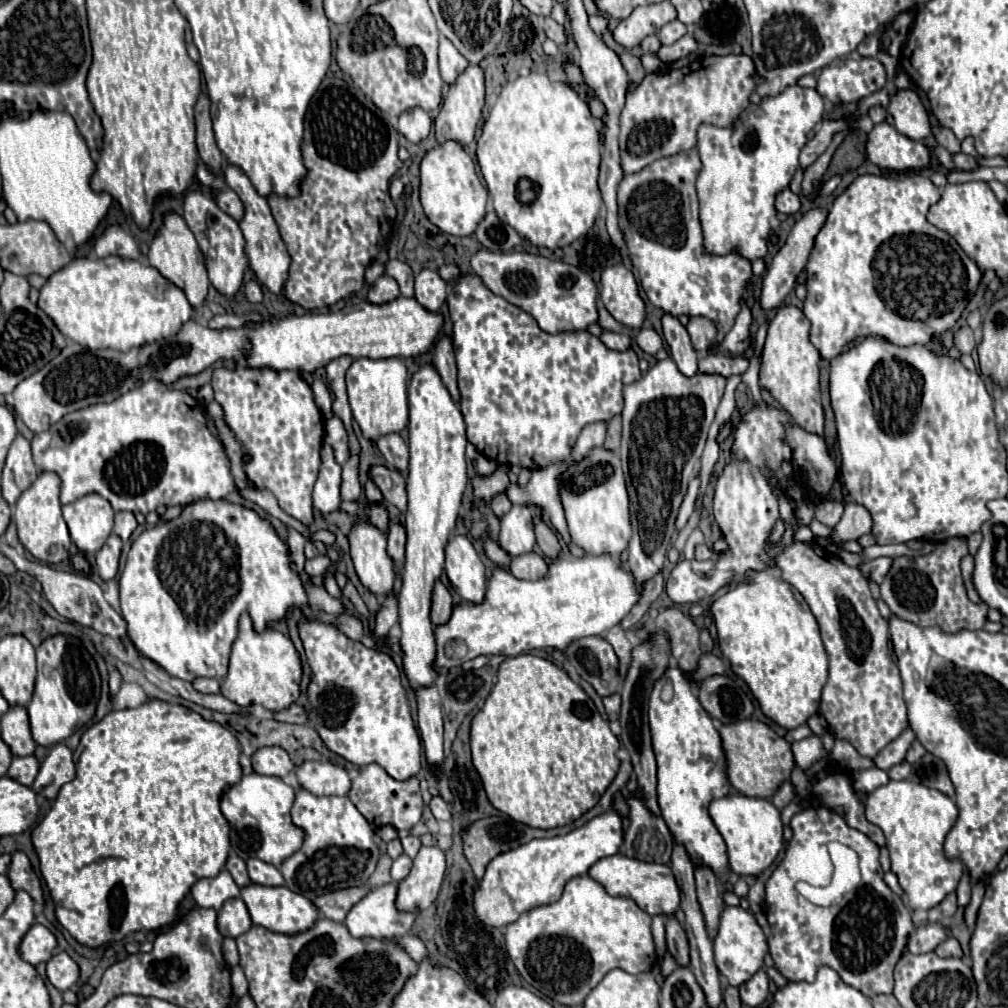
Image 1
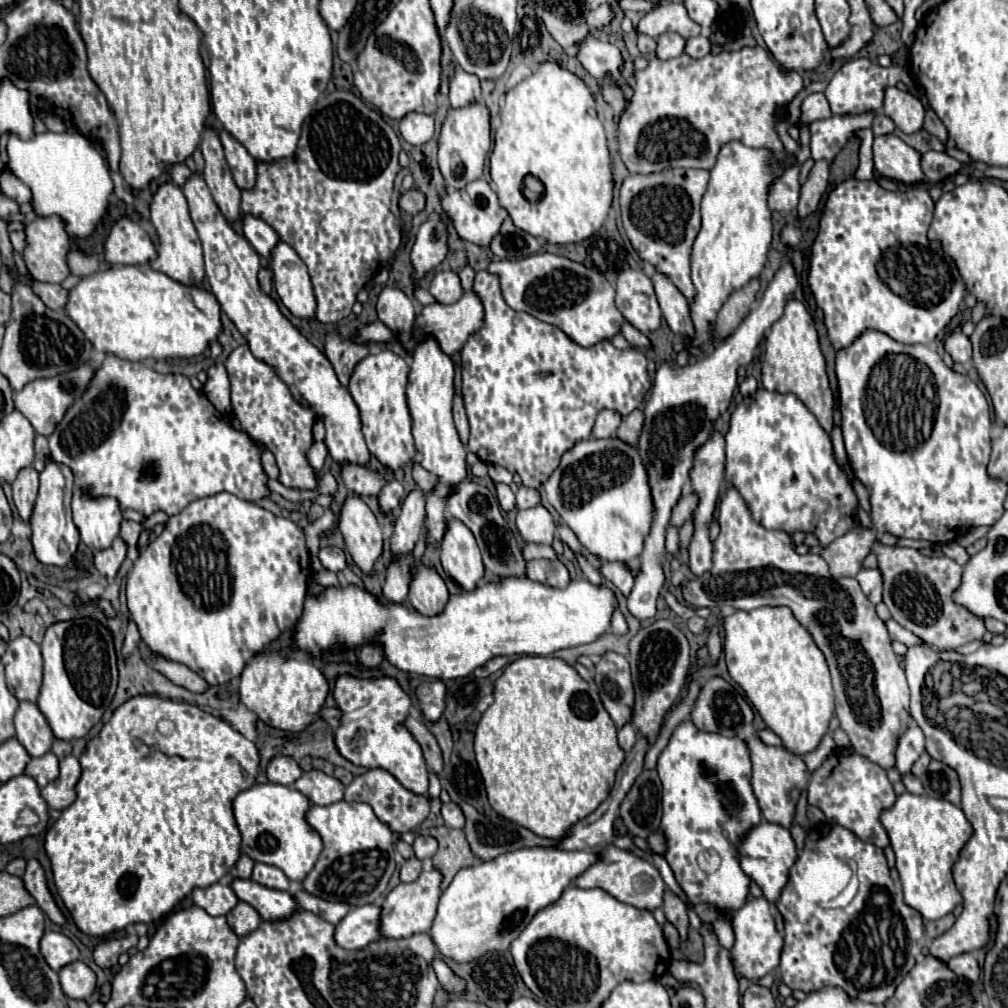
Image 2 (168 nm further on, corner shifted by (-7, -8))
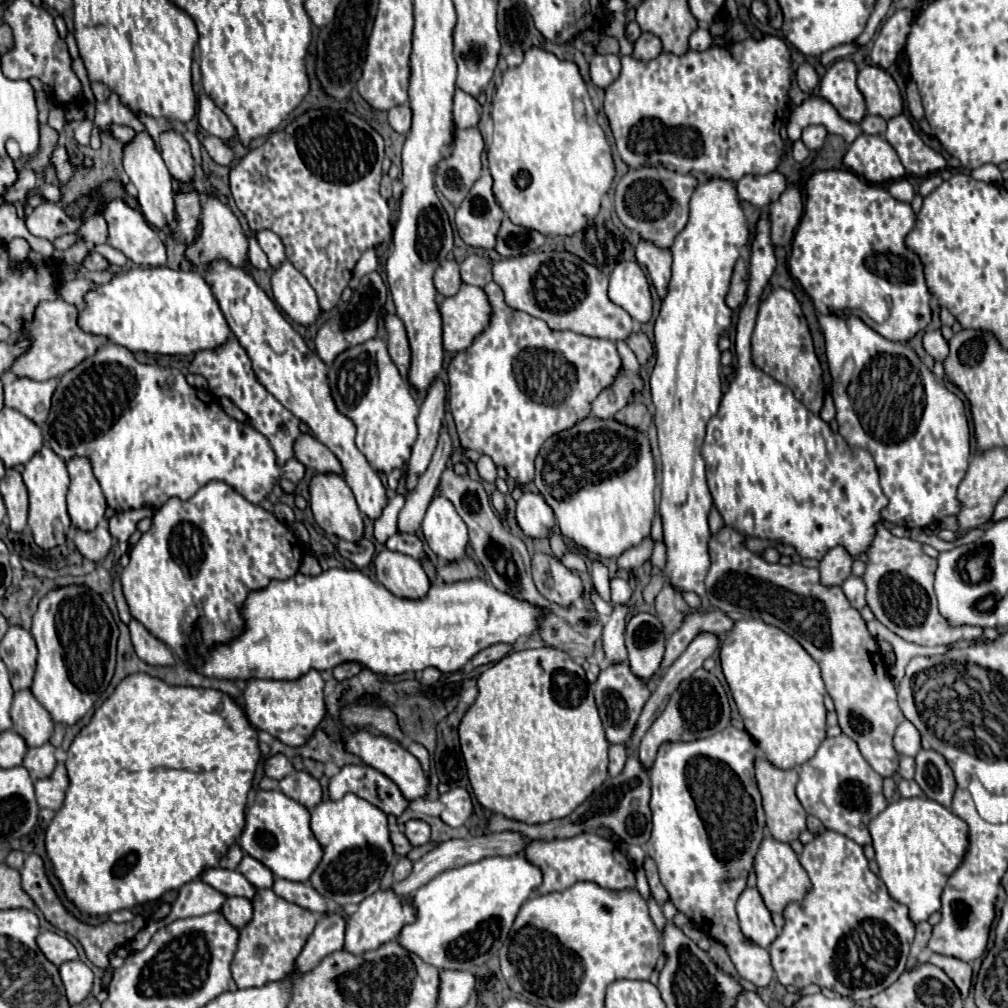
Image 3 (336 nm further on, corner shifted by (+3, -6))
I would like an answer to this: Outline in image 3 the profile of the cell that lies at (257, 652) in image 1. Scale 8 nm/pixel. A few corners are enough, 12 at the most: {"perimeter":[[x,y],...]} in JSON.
{"perimeter":[[250,678],[250,724],[300,746],[324,718],[324,680]]}

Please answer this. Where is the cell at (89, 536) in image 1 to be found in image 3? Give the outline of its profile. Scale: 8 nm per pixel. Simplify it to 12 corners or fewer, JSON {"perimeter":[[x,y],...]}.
{"perimeter":[[68,462],[72,526],[92,532],[106,500],[92,466]]}

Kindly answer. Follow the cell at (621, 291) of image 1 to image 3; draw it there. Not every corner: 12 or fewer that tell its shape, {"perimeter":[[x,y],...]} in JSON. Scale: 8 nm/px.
{"perimeter":[[636,262],[610,274],[610,300],[636,322],[652,318],[650,284]]}

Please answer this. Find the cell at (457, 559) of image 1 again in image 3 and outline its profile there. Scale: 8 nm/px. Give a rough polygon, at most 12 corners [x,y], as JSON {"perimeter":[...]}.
{"perimeter":[[432,498],[422,532],[444,562],[466,556],[468,530],[450,500]]}

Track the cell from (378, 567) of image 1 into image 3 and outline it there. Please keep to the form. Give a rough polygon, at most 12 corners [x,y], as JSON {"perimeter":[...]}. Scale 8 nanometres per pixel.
{"perimeter":[[338,474],[310,484],[314,518],[324,532],[360,542],[362,514]]}

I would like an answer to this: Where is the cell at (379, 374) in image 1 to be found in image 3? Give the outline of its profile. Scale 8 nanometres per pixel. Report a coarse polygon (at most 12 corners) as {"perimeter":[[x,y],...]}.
{"perimeter":[[386,340],[328,370],[356,446],[384,474],[404,466],[418,404]]}

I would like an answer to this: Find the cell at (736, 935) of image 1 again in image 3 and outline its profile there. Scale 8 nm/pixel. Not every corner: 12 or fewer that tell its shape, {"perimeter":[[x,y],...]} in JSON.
{"perimeter":[[756,888],[740,894],[742,934],[768,948],[776,938],[770,912]]}

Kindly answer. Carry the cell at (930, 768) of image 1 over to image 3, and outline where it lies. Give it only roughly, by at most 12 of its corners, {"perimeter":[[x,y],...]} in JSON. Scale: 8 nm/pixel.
{"perimeter":[[916,754],[916,784],[950,806],[956,782],[944,756]]}

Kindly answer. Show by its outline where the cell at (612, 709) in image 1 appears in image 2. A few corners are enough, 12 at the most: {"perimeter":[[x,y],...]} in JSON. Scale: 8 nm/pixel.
{"perimeter":[[630,724],[618,730],[618,744],[630,752],[636,742],[636,732]]}

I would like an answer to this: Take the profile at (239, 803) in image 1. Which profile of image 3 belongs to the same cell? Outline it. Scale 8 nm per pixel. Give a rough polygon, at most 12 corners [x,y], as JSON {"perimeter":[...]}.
{"perimeter":[[256,792],[240,846],[276,876],[306,882],[322,856],[310,812]]}

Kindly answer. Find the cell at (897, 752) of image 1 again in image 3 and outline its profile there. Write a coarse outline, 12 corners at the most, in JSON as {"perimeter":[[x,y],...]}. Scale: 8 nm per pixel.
{"perimeter":[[904,720],[894,734],[900,756],[916,756],[920,734]]}

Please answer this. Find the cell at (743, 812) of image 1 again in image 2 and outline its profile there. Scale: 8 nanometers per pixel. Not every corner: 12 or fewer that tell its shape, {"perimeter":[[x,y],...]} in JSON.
{"perimeter":[[762,822],[740,844],[742,870],[778,902],[796,844]]}

